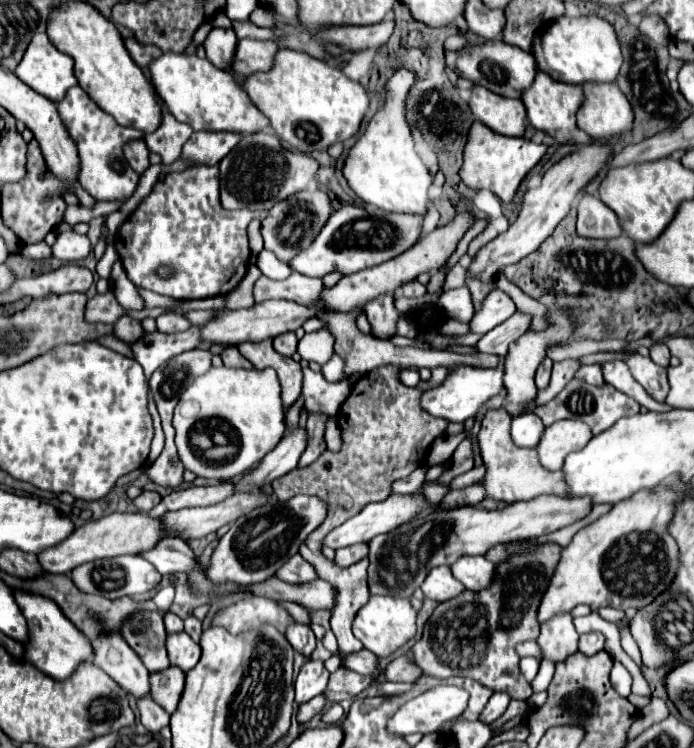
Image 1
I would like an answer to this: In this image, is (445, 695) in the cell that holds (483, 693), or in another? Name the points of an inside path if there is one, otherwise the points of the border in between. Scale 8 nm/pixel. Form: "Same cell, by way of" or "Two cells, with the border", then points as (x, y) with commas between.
Two cells, with the border (457, 720), (466, 711), (470, 699), (469, 692), (464, 687), (461, 687), (459, 684)

